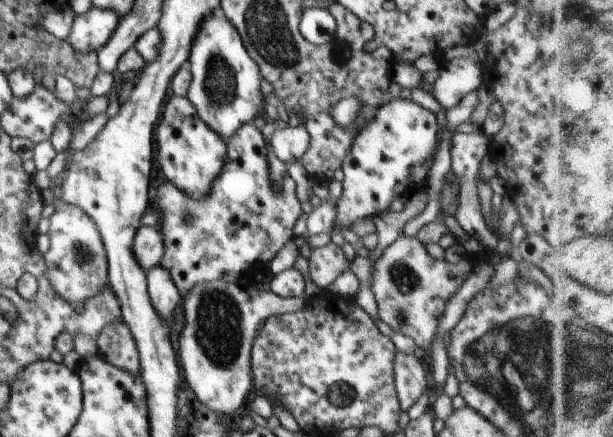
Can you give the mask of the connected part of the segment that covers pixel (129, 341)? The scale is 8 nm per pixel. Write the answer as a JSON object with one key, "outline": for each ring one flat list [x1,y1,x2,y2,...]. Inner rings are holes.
{"outline":[[124,321,109,323,95,341,98,346,98,354,107,363,111,363,131,375,140,374,137,345]]}

